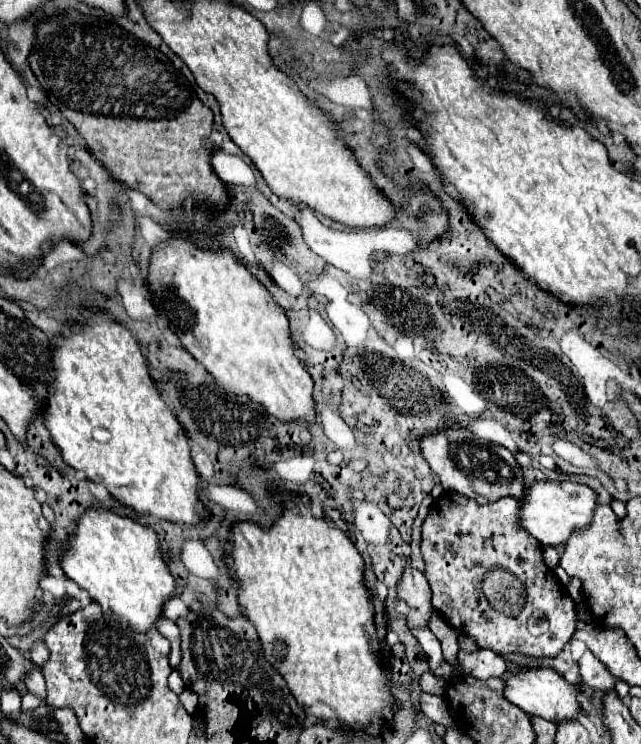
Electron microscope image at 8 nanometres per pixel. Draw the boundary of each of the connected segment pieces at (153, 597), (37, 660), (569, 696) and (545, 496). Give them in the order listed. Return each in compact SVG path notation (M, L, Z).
M100 508L84 510L74 530L68 534L58 562L64 574L70 580L74 580L82 590L86 590L102 606L106 614L126 620L130 628L140 630L140 632L146 632L156 626L156 620L162 616L164 600L174 596L174 590L176 590L174 578L168 572L168 566L162 558L156 532L150 526L138 524L132 518L122 516L114 510L100 510Z
M44 638L36 640L30 648L30 658L39 668L44 665L44 662L48 660L48 650L46 650L46 644L44 644Z
M520 668L518 672L508 672L504 676L504 698L514 706L522 708L530 716L540 716L552 722L564 722L574 718L582 708L578 704L578 690L568 684L558 672L552 668Z
M530 482L524 486L524 492L518 500L518 524L534 536L542 546L558 546L568 540L572 530L586 526L592 520L592 512L596 508L594 490L584 484L574 482Z

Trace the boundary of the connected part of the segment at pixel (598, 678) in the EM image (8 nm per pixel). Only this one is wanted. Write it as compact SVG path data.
M586 650L580 660L580 684L592 688L592 690L604 690L604 688L614 688L616 680L612 678L612 674L608 674L608 670L604 670L604 664L590 654L590 650Z

